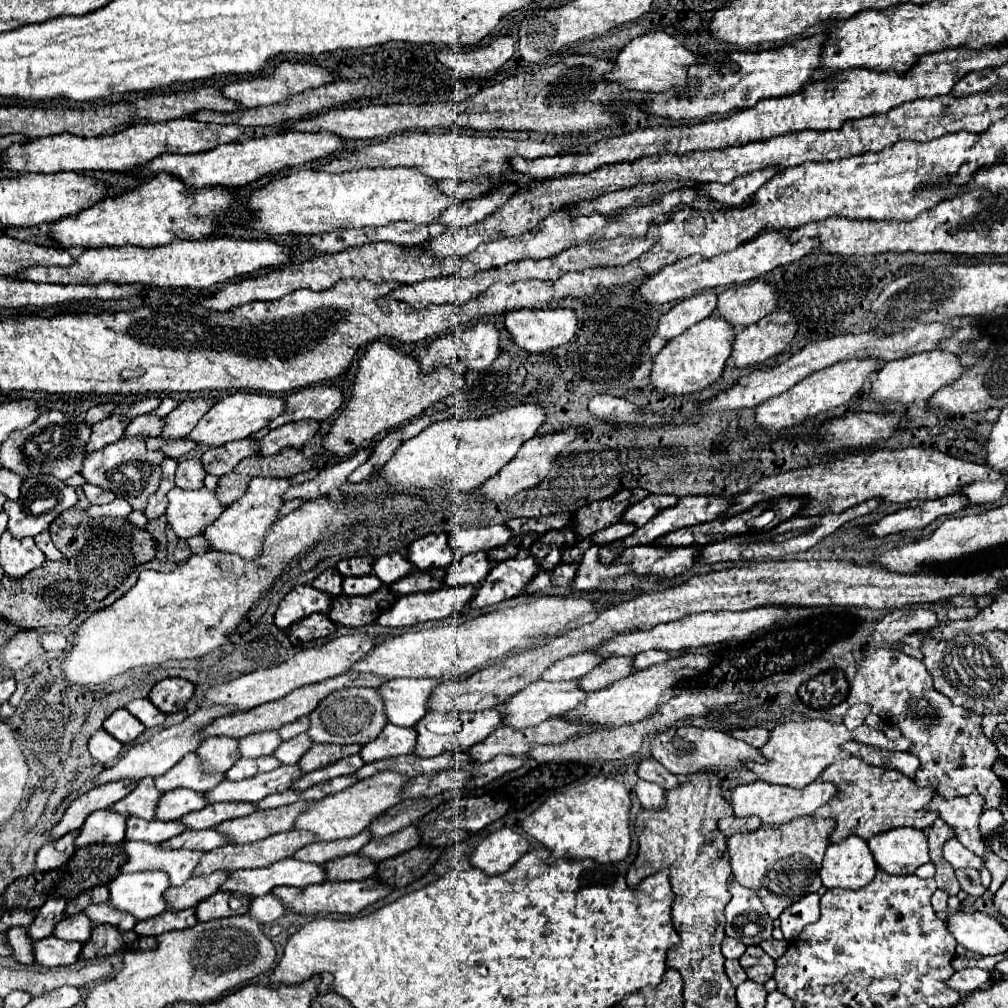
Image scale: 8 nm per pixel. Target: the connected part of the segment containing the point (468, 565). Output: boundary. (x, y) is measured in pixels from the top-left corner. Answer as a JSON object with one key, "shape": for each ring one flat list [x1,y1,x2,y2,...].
{"shape":[[477,551,471,555,463,555,455,565,449,567,445,583,451,587,461,585,481,585,487,577,487,571,491,571,493,561,487,557,485,551]]}

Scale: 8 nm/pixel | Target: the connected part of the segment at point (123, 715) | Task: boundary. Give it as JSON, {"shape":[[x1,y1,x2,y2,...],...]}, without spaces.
{"shape":[[117,709,111,717,107,717,103,729,111,733,115,739,119,739,121,743,131,743,141,733,145,733,145,727,127,709]]}

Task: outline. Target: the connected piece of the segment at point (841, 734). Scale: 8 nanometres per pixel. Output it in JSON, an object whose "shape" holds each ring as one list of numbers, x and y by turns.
{"shape":[[811,719,811,721,803,721,803,723,783,723,783,725,775,727,771,731,771,741,759,749,763,753,763,757,767,757,769,763,765,763,765,765,747,763,747,767,761,781,775,783,775,785,787,785,787,787,807,787,811,781,815,781,815,775,819,775,823,769,827,769,837,759,847,757,841,749,841,743,859,741,859,743,873,745,873,741,869,741,865,735,871,735,875,739,879,735,879,747,887,749,887,751,907,751,911,747,911,741,907,741,905,737,891,741,885,737,883,731,871,731,867,727,859,727,859,729,849,731,847,727,843,727,843,723,831,723,825,719]]}

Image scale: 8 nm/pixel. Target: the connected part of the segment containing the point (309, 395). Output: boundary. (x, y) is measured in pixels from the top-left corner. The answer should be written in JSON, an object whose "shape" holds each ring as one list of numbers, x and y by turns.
{"shape":[[307,387,285,397,285,411,269,421,269,429,275,429,291,421,323,421,343,403,343,393,337,387]]}

